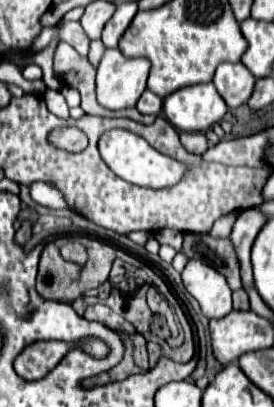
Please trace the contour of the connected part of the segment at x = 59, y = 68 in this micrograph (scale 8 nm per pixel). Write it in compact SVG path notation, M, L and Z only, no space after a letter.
M57 43L53 55L53 69L59 81L67 87L73 87L81 93L81 109L87 115L101 115L101 117L127 117L137 123L151 125L155 115L141 115L137 109L123 109L123 111L109 111L101 107L95 99L95 73L97 67L89 63L87 57L81 57L69 43Z

